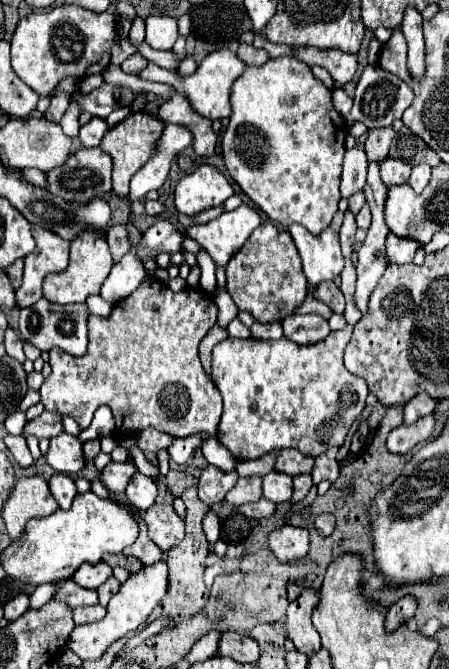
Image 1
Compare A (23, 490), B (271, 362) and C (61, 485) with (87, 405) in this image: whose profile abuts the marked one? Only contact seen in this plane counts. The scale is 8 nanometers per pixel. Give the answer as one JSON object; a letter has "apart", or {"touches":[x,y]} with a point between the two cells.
{"A":"apart","B":{"touches":[221,402]},"C":"apart"}

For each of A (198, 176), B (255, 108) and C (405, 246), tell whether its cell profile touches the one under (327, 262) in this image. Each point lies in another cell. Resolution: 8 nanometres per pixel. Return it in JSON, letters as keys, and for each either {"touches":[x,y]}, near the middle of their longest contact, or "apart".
{"A":"apart","B":{"touches":[307,229]},"C":"apart"}

